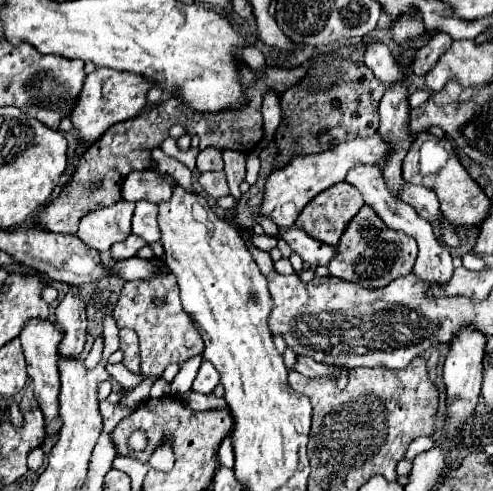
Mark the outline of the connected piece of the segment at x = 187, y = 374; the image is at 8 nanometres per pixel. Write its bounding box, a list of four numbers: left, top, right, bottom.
[171,356,201,400]

